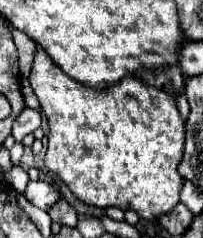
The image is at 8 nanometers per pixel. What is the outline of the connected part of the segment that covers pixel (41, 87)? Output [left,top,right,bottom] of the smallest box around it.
[29,50,185,220]

